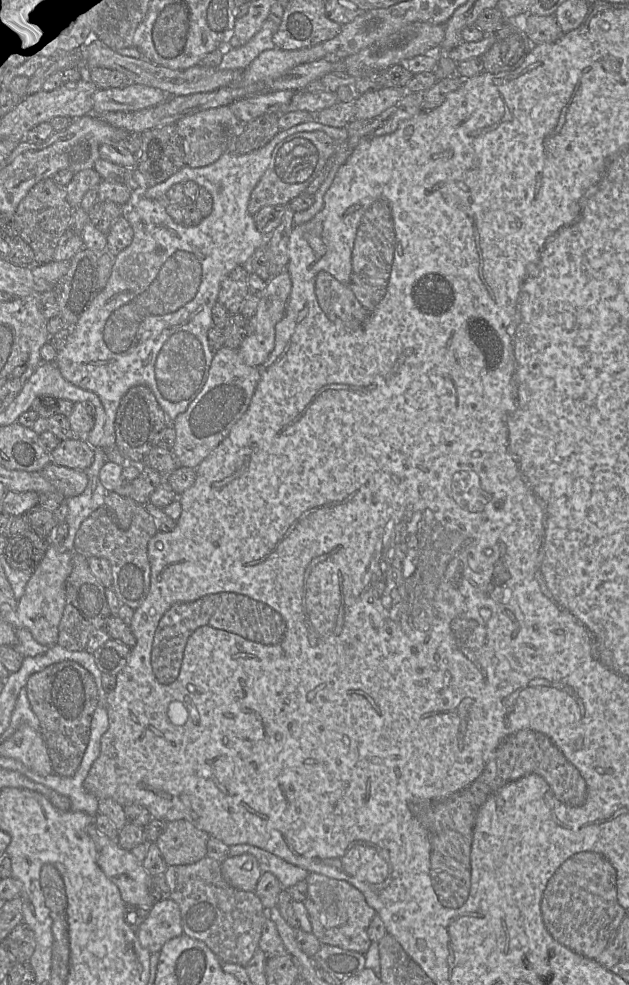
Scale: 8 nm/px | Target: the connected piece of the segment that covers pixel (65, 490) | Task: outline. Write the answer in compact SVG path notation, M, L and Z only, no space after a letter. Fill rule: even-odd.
M53 462L48 464L40 473L65 498L80 495L88 483L85 471L59 466Z

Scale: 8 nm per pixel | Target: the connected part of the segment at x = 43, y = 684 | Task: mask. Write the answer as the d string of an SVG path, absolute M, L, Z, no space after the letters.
M65 660L29 676L27 697L39 720L54 773L70 777L81 763L90 738L90 725L98 705L98 690L92 674L79 663Z

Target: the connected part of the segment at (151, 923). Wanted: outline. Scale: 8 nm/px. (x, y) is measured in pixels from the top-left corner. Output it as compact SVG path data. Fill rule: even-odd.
M171 898L155 903L136 931L140 944L151 954L160 952L166 942L182 934L180 908Z

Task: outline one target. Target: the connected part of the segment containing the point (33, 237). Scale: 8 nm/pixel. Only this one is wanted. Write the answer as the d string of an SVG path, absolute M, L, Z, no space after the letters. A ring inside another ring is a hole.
M46 178L35 184L19 203L12 222L17 234L33 250L35 264L53 261L60 237L69 228L73 208L67 201L65 188L58 186L53 178Z

